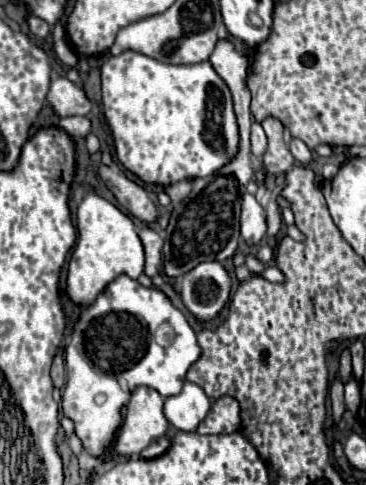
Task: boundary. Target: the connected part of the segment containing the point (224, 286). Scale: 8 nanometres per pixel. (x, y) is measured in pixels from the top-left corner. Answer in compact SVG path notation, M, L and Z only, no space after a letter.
M218 262L198 264L182 278L180 296L198 322L208 322L220 314L230 298L230 276Z

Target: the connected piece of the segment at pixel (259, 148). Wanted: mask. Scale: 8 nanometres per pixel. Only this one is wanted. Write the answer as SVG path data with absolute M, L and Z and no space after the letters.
M252 122L252 136L250 136L250 140L252 140L252 154L256 158L260 158L266 152L266 146L268 146L268 140L266 140L266 134L264 134L260 122Z

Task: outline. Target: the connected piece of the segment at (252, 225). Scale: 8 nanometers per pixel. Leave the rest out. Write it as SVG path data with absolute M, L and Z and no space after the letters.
M252 194L242 196L242 214L240 214L240 234L248 246L262 242L266 234L266 212L256 202Z

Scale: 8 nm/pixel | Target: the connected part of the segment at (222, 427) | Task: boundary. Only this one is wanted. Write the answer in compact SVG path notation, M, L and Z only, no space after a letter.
M230 396L218 398L208 416L198 424L198 434L232 434L240 428L240 408Z

